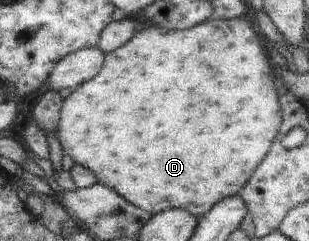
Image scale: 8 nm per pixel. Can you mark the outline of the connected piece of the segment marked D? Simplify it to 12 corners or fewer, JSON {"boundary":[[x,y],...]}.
{"boundary":[[243,16],[149,26],[63,153],[158,214],[236,196],[284,113]]}

